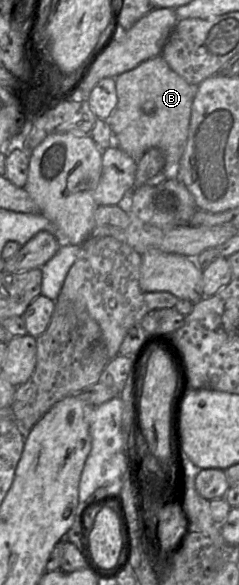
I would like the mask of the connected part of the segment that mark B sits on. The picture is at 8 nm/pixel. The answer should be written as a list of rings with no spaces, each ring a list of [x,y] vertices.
[[[161,55],[150,58],[140,63],[136,68],[118,75],[117,77],[115,77],[115,85],[116,85],[117,98],[118,98],[117,106],[114,109],[114,111],[111,113],[111,115],[104,121],[106,121],[109,124],[113,134],[117,138],[118,148],[126,152],[128,155],[134,158],[137,162],[149,149],[159,148],[164,152],[164,155],[165,155],[165,166],[162,169],[162,172],[167,177],[168,172],[170,172],[172,169],[177,168],[177,173],[178,173],[178,165],[184,153],[184,150],[186,147],[186,141],[188,138],[190,118],[191,118],[191,112],[192,112],[192,104],[193,104],[194,97],[196,95],[197,86],[193,86],[189,84],[184,78],[182,78],[175,71],[173,71]]]

